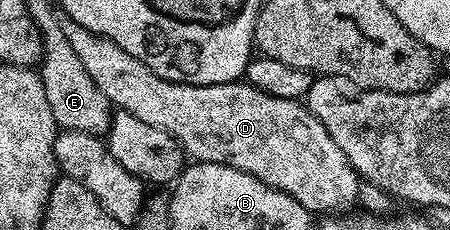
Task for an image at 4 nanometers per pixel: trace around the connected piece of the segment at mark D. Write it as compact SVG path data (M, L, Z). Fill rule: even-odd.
M58 16L60 30L72 46L72 51L80 57L88 78L96 82L100 94L119 112L132 114L156 130L164 130L181 146L183 153L191 161L200 164L223 164L236 170L244 170L260 182L296 198L311 214L342 214L353 209L358 203L357 190L360 177L348 162L344 150L332 142L332 134L310 113L301 99L289 100L272 94L264 94L245 82L232 84L181 84L160 78L144 62L132 58L128 50L120 50L116 42L80 26L70 16Z

